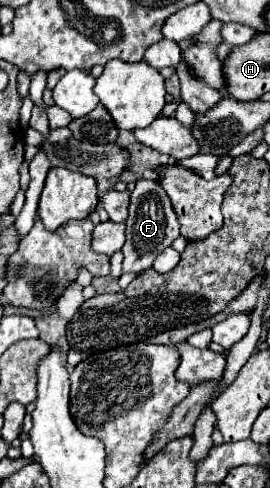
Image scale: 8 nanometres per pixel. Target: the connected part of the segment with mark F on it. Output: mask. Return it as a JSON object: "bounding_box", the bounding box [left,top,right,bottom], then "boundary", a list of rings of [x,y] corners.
{"bounding_box":[124,180,180,272],"boundary":[[[138,180],[130,198],[130,216],[126,220],[126,244],[124,252],[124,272],[140,272],[152,268],[156,256],[166,250],[180,236],[180,222],[172,208],[172,202],[158,182]]]}

